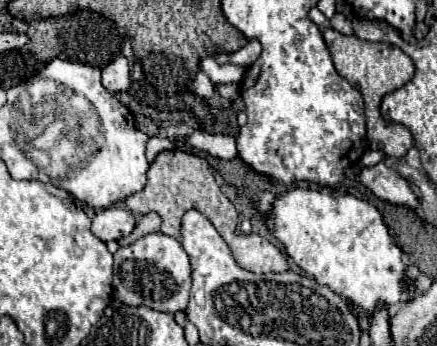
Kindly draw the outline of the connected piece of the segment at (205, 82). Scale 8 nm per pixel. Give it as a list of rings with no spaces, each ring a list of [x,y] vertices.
[[[198,71],[198,75],[196,75],[192,87],[194,87],[194,93],[198,93],[198,95],[204,97],[204,99],[210,99],[210,97],[216,93],[216,89],[214,89],[210,77],[208,77],[204,71]]]

